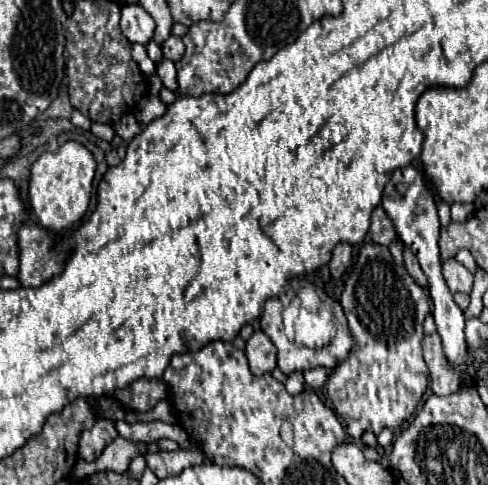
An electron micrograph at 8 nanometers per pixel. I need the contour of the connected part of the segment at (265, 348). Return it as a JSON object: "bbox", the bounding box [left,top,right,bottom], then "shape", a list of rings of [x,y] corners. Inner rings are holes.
{"bbox":[246,330,276,374],"shape":[[[256,330],[246,342],[246,358],[250,362],[252,374],[268,374],[276,368],[276,350],[270,338],[262,330]]]}

